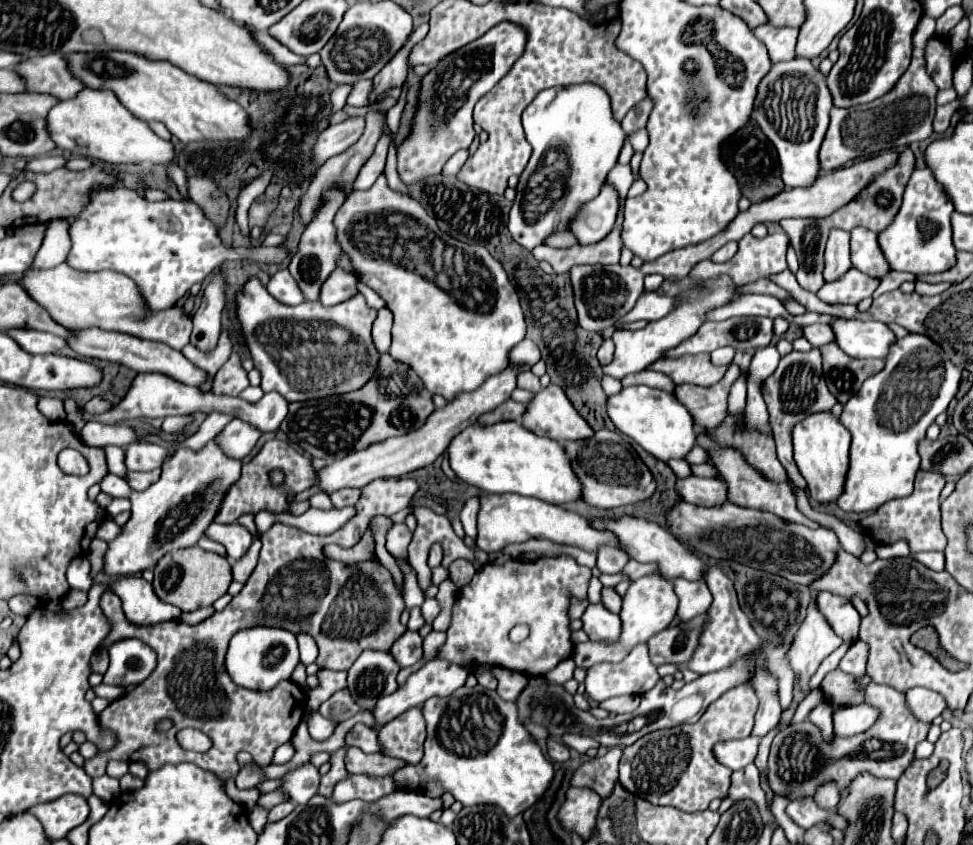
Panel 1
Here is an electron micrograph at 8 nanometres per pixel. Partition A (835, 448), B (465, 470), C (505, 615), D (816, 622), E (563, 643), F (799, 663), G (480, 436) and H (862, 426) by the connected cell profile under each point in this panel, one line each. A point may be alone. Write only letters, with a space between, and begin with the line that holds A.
A
B G
C E
D F
H

